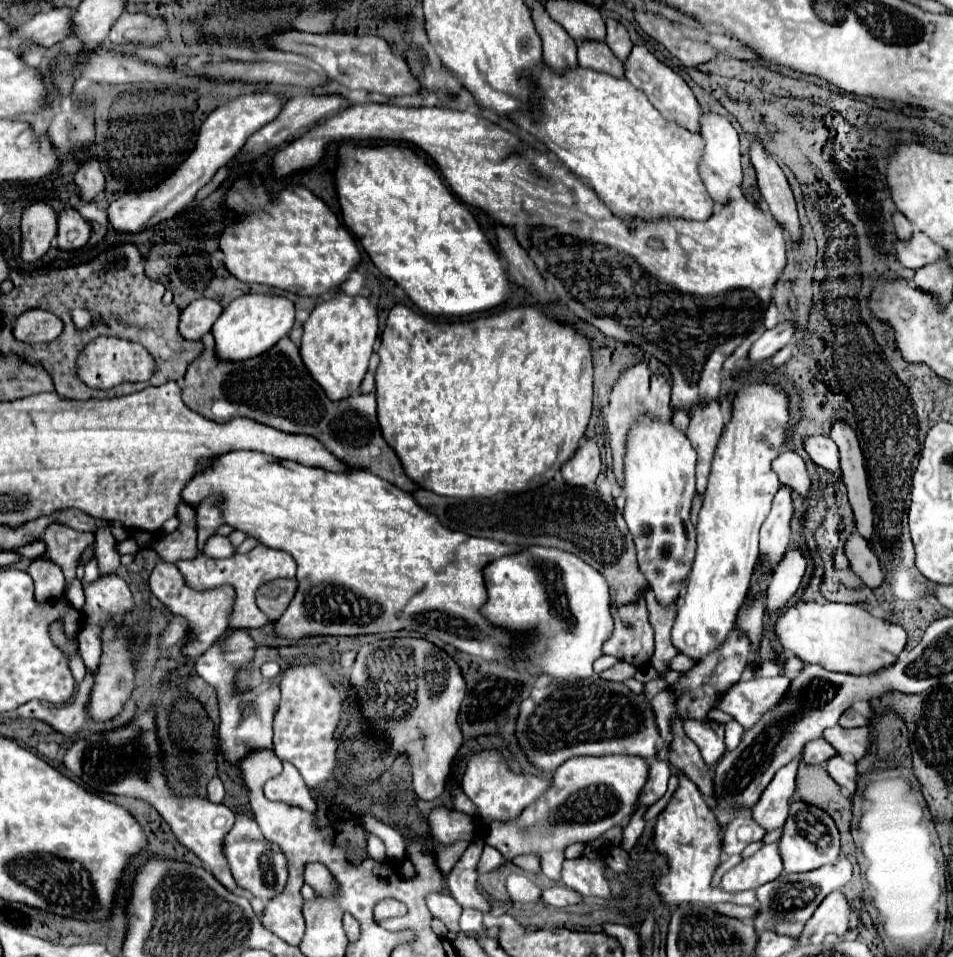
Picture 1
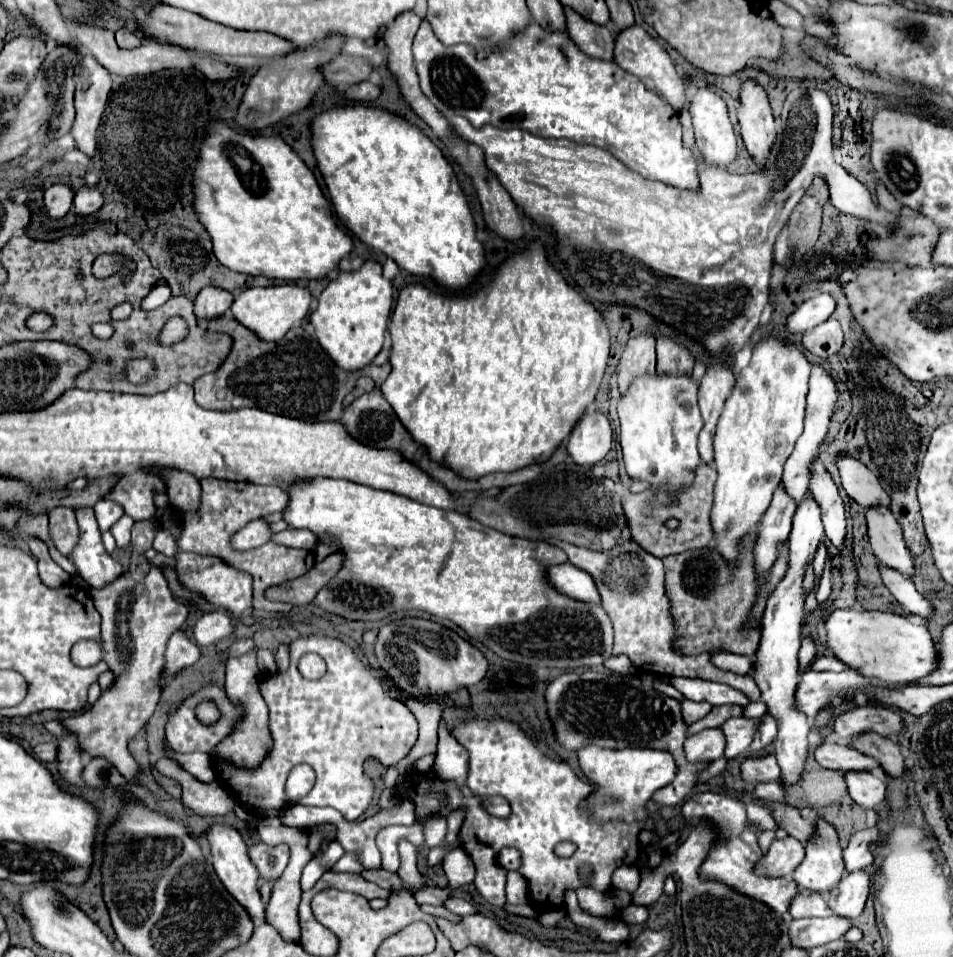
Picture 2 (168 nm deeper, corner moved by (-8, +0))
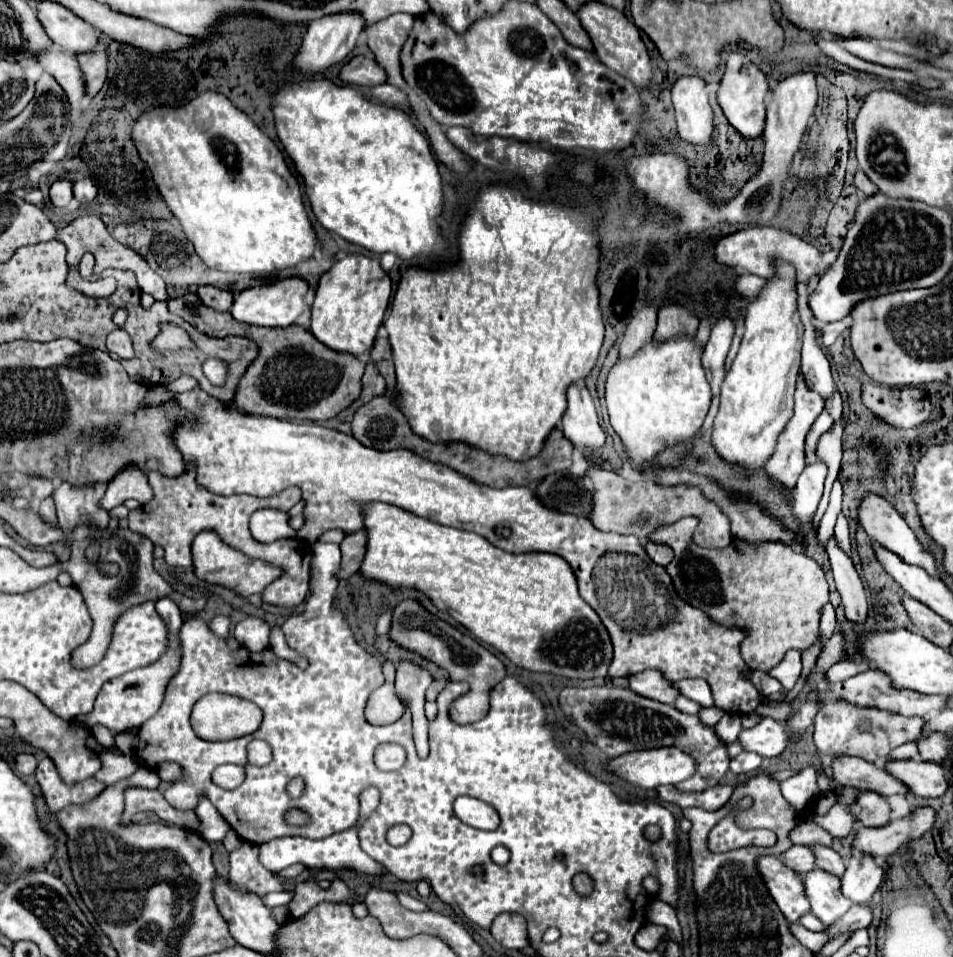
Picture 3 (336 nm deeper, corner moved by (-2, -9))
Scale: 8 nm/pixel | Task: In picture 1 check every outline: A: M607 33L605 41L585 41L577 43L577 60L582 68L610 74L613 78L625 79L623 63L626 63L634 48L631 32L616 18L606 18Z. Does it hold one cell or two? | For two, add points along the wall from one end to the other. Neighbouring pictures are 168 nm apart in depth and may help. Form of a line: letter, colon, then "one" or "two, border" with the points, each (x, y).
A: two, border (605, 41), (609, 49), (623, 62)

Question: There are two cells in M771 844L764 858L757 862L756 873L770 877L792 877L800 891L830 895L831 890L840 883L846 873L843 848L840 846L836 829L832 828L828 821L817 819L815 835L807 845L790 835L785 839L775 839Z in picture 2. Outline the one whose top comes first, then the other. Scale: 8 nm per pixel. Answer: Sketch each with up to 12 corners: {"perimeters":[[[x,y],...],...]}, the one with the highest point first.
{"perimeters":[[[817,819],[791,877],[823,896],[846,873],[836,829]],[[788,835],[775,839],[757,874],[791,877],[805,845]]]}

